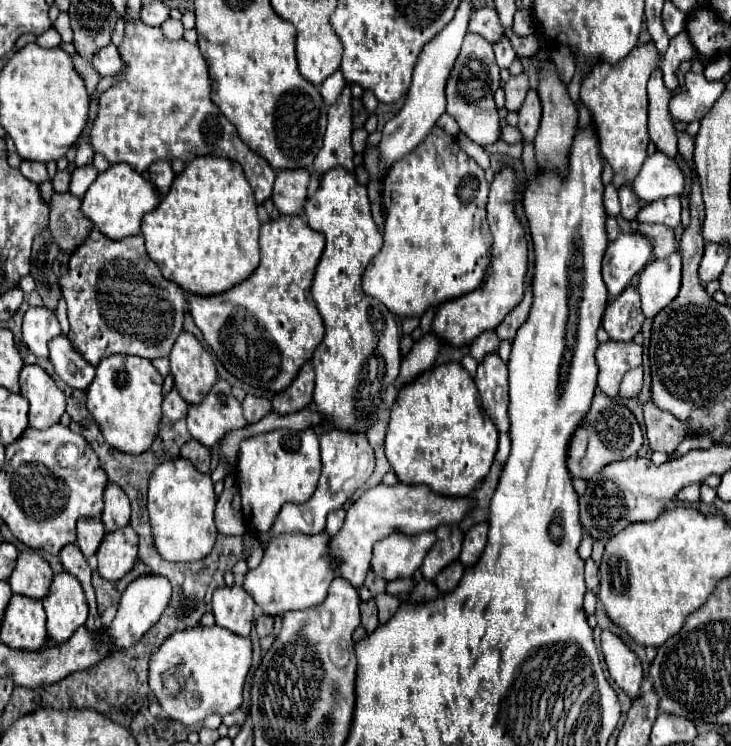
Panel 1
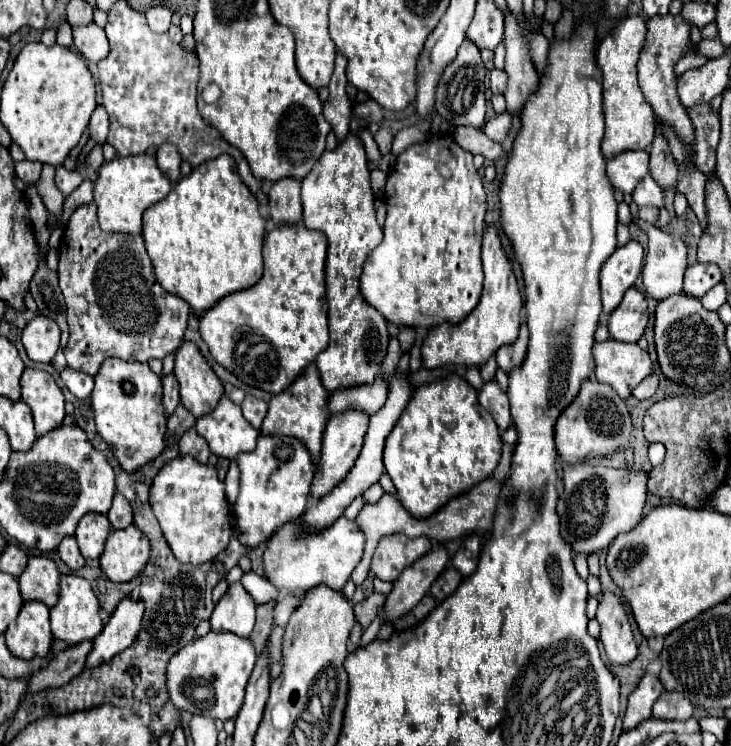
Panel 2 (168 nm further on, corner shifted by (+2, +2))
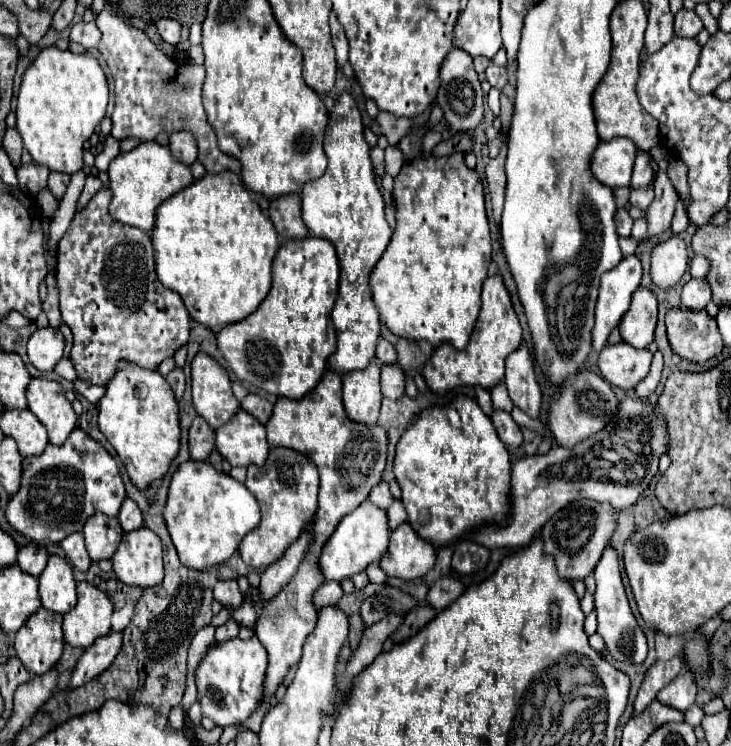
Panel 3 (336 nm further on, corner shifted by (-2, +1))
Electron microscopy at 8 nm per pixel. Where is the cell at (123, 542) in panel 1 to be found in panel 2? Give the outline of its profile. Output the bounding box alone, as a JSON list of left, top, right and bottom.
[100,524,148,582]

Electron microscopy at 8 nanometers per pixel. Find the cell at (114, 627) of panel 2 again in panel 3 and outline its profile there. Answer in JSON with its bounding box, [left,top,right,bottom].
[68,633,122,689]

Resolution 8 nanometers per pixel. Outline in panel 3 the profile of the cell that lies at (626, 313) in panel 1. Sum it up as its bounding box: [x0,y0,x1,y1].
[620,289,658,349]

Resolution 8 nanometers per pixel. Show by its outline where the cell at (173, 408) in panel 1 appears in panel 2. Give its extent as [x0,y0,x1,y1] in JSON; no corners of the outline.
[162,374,180,416]

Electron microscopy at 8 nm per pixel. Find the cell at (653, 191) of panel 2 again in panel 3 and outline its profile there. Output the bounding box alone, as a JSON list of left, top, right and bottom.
[632,149,652,187]

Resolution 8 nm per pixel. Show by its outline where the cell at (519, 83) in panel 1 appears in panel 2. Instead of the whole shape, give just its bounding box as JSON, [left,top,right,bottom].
[490,70,508,94]

